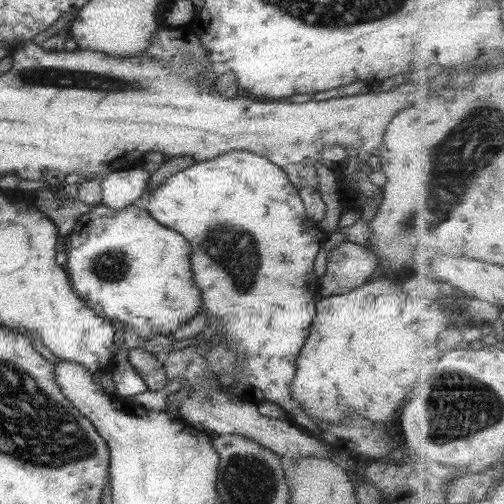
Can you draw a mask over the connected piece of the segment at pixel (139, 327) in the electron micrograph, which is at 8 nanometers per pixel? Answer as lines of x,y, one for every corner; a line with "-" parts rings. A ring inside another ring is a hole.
103,204
91,208
79,218
78,225
67,236
63,248
67,257
63,269
68,274
72,288
83,299
83,304
101,317
129,324
140,342
155,333
171,335
201,309
200,292
194,285
189,266
189,244
174,230
161,226
146,210
137,206
129,205
117,212
107,209

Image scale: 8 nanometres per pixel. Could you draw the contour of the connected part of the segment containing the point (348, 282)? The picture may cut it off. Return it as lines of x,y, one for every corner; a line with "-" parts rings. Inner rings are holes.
341,242
326,253
325,273
318,277
317,299
345,294
376,276
378,262
364,245

